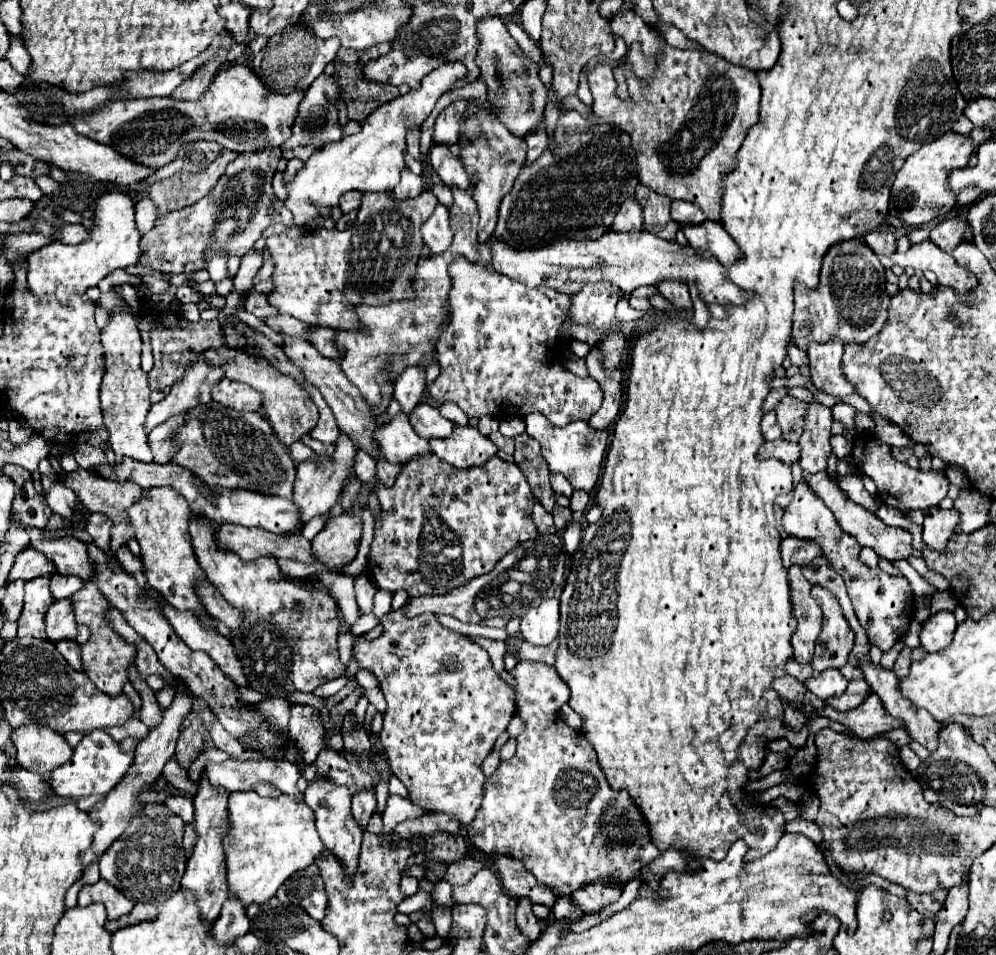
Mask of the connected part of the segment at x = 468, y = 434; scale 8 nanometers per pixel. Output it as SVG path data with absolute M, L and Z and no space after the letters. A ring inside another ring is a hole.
M455 426L451 438L435 440L431 438L431 450L455 468L473 468L487 462L487 458L497 454L497 446L483 436L477 428Z

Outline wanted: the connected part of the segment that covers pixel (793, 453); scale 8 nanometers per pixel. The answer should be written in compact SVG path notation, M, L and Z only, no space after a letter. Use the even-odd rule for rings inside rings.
M779 438L779 440L767 442L767 446L763 446L763 454L769 454L773 458L779 458L781 462L793 464L799 458L799 444Z

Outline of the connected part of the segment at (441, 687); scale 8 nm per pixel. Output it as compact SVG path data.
M407 606L383 616L381 624L385 632L379 638L367 640L365 636L357 636L353 658L361 670L369 670L379 680L379 688L387 700L381 744L385 746L391 772L405 784L409 800L429 814L447 814L467 826L475 818L487 780L481 772L481 762L515 716L515 690L493 672L489 654L469 636L441 626L437 620L439 614L425 612L409 618L405 612Z

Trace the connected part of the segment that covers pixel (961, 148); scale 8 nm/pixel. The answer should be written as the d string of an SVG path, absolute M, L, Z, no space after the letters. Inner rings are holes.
M947 132L935 142L921 146L915 154L907 158L903 168L897 172L897 178L891 188L891 214L905 220L909 226L923 226L937 216L943 216L955 206L955 198L947 194L947 174L953 168L965 168L975 146L969 136Z

